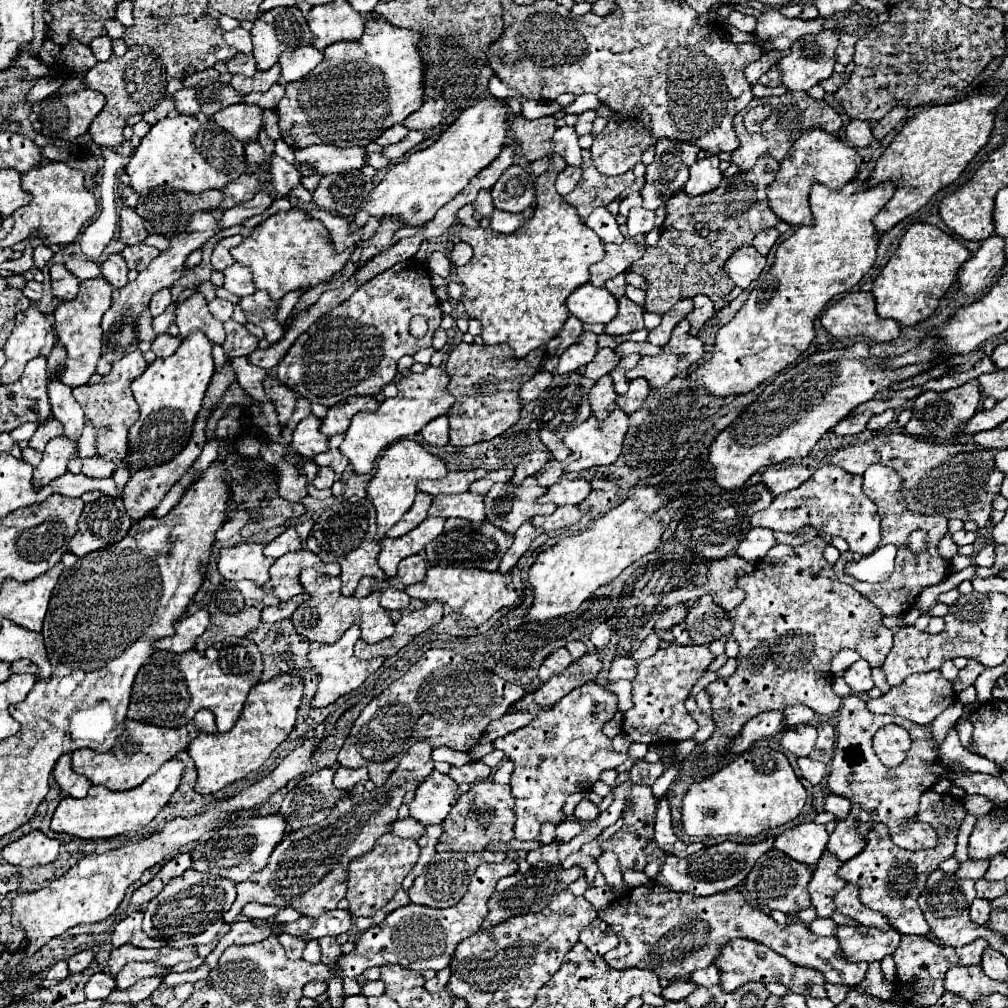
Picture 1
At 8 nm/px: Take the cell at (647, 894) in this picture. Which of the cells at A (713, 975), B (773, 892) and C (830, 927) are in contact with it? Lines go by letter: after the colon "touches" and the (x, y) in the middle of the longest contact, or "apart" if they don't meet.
A: touches (700, 969)
B: touches (747, 902)
C: touches (818, 934)

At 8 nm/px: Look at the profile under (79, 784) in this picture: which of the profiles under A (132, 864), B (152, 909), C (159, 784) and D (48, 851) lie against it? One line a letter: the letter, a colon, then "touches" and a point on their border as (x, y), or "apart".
A: apart
B: apart
C: touches (82, 797)
D: apart

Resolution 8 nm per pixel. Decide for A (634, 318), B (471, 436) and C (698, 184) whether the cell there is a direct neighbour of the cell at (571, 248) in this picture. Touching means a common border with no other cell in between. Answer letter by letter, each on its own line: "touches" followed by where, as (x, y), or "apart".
A: apart
B: touches (512, 349)
C: apart

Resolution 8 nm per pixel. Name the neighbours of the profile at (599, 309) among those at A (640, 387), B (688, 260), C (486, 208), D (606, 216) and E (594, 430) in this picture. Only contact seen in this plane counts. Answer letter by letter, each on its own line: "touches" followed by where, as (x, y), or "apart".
A: apart
B: apart
C: apart
D: apart
E: apart

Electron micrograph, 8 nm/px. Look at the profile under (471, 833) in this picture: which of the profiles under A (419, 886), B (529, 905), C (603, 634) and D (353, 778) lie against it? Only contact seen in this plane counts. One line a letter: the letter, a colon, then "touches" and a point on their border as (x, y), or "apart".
A: touches (467, 851)
B: apart
C: apart
D: apart

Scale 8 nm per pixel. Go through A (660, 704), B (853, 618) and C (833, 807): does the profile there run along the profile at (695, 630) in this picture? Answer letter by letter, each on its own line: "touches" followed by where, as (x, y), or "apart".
A: touches (699, 644)
B: touches (733, 624)
C: apart

